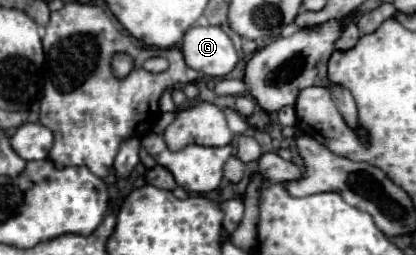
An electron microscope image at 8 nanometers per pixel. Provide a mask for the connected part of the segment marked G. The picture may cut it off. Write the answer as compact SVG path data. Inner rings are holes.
M192 27L182 39L186 65L208 77L224 77L238 63L230 37L220 27Z

